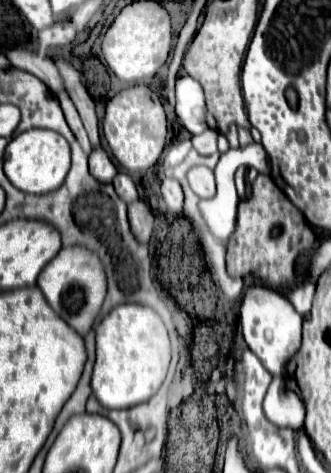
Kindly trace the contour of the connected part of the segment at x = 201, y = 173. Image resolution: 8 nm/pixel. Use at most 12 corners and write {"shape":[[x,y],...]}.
{"shape":[[194,166],[188,182],[200,198],[216,192],[214,170]]}

